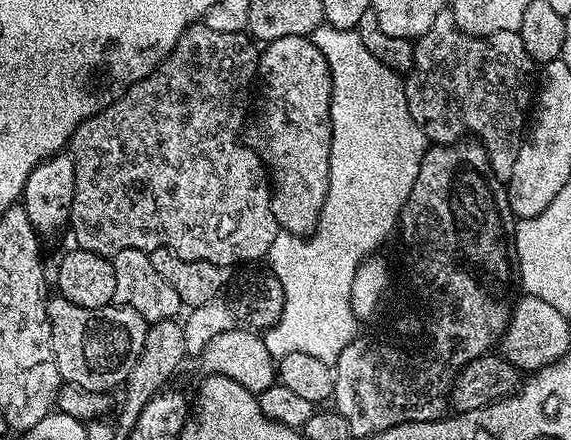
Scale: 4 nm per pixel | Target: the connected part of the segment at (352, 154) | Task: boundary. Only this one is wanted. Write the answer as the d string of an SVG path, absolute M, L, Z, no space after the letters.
M323 24L314 31L312 41L320 48L320 52L326 58L326 63L330 66L330 123L332 124L332 148L330 149L330 183L328 184L328 196L324 200L324 208L318 217L318 227L313 234L305 238L297 234L288 234L280 232L276 236L276 240L272 244L268 255L268 263L274 269L273 277L282 286L283 302L280 305L280 313L277 322L265 331L264 341L268 352L276 360L281 360L292 352L308 352L310 356L316 356L319 360L324 360L334 364L340 355L344 352L344 348L350 342L355 341L354 325L356 319L354 309L350 303L350 293L352 292L352 280L356 276L358 267L362 265L367 256L373 255L379 249L383 239L383 233L395 229L397 222L397 213L402 205L408 200L408 196L412 192L412 184L416 184L416 176L420 172L420 164L422 157L425 156L428 149L428 139L422 131L421 126L414 120L414 115L410 112L410 104L404 89L404 82L399 75L388 69L384 64L380 64L380 60L376 60L376 56L372 56L372 52L368 52L368 48L364 44L364 40L358 34L357 29L341 30L329 24Z

